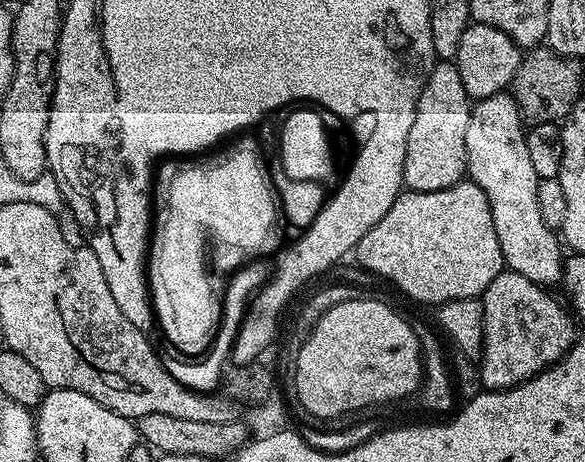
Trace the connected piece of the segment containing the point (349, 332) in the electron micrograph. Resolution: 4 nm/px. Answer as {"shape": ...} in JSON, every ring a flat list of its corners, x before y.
{"shape":[[355,297,347,298,344,303,333,305,326,311,315,326,310,328,307,340,303,343,303,348,299,351,299,356,295,359,295,395,297,403,309,411,309,413,317,416,319,420,331,417,337,417,338,414,349,413,350,411,362,412,366,403,391,403,394,399,403,399,406,395,413,396,420,390,420,383,423,382,424,364,423,355,418,337,410,322,402,319,393,308,387,303,382,303,379,299,355,299]]}

